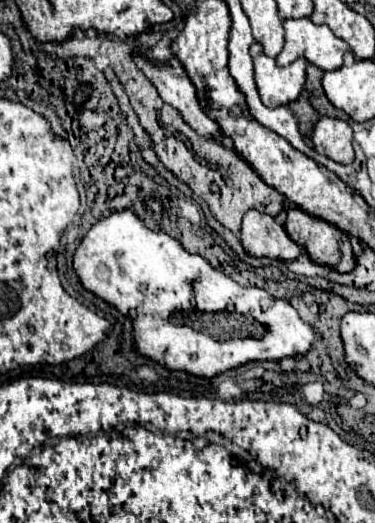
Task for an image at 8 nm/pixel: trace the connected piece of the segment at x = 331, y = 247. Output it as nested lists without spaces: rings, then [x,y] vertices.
[[[288,209],[288,219],[286,219],[286,233],[288,237],[302,245],[302,249],[308,253],[310,261],[316,263],[316,265],[324,265],[324,267],[330,267],[338,273],[350,273],[354,267],[356,267],[356,255],[352,253],[352,247],[350,247],[350,241],[348,241],[348,235],[342,233],[340,229],[336,229],[334,225],[322,221],[322,219],[316,219],[316,217],[310,217],[308,213],[300,211],[300,209]]]

